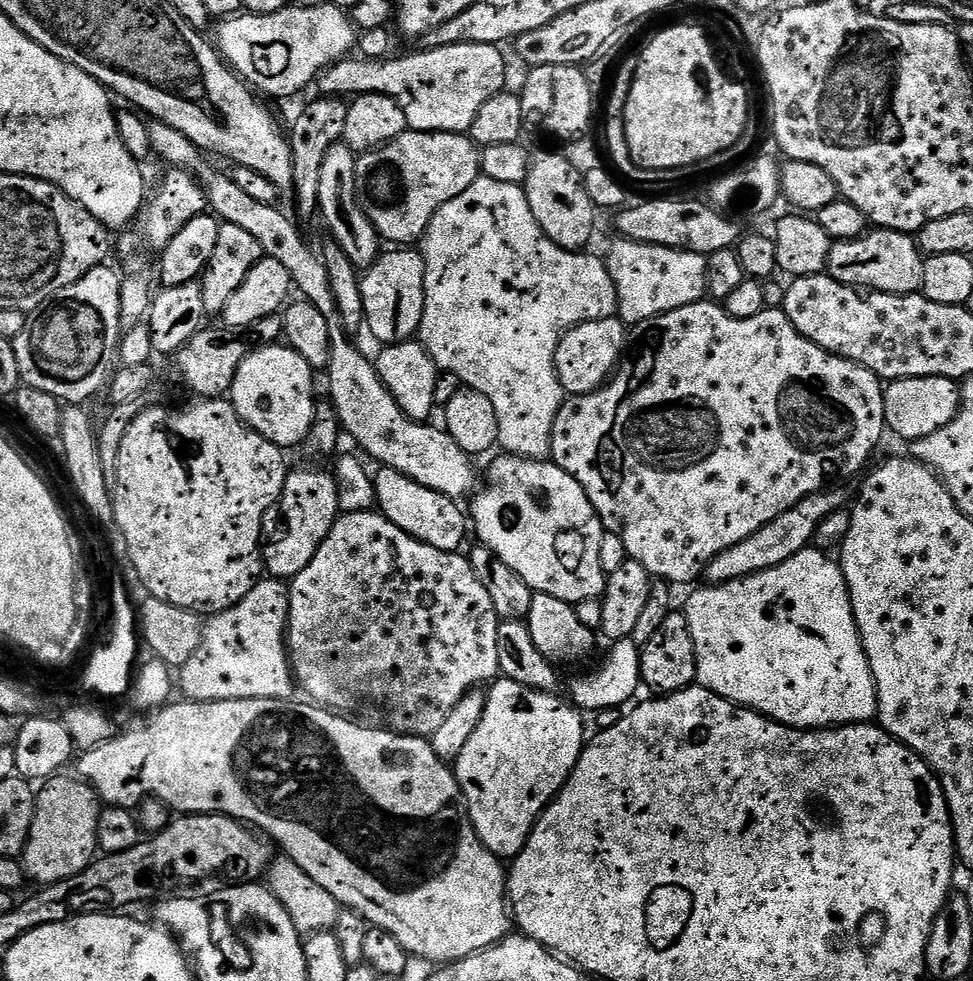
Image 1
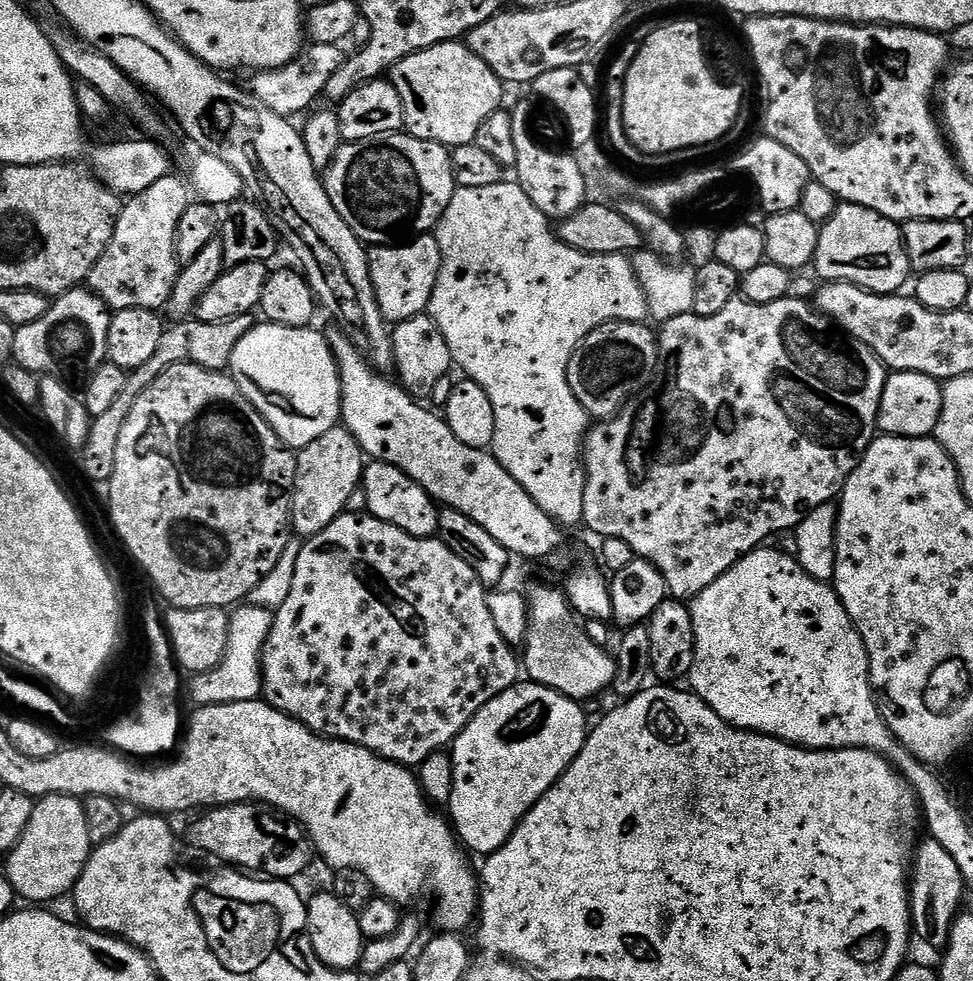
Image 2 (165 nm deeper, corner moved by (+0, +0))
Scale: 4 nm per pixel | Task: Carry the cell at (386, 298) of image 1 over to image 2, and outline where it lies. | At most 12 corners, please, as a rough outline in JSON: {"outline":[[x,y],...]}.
{"outline":[[432,234],[376,246],[368,269],[395,326],[427,313],[440,273]]}

